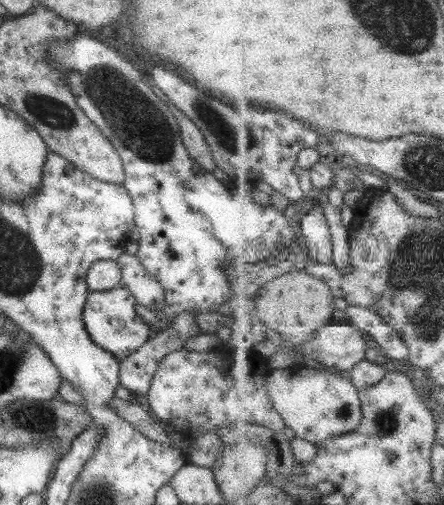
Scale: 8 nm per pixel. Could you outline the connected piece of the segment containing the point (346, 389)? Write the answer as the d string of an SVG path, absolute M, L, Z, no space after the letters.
M302 362L290 368L274 369L267 376L267 385L272 404L298 438L319 445L332 437L355 431L362 422L360 390L351 379L338 373L310 368Z

